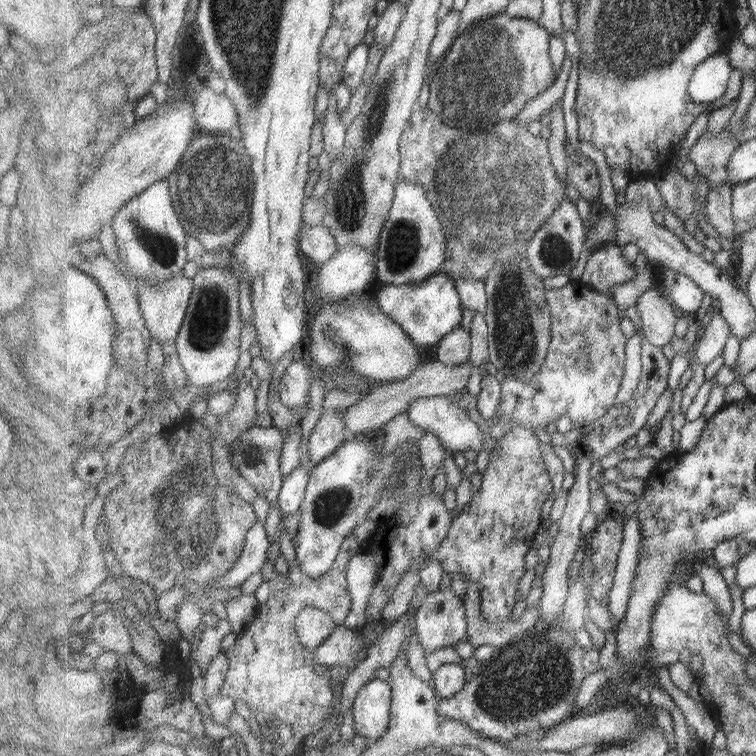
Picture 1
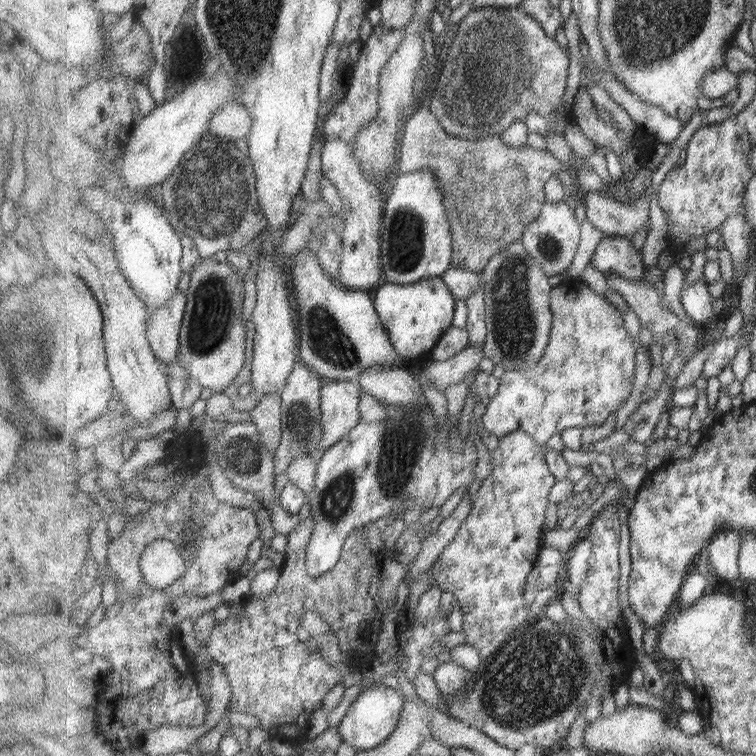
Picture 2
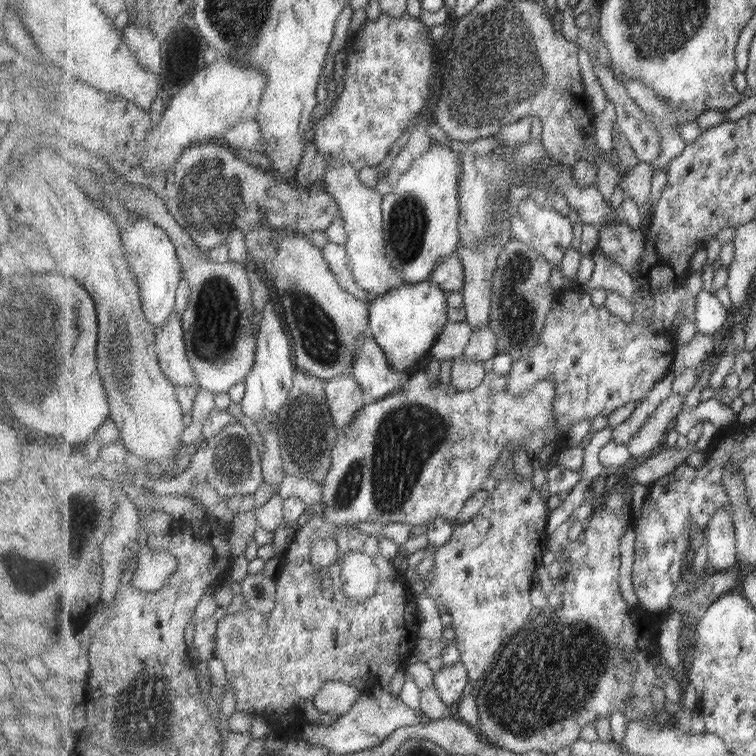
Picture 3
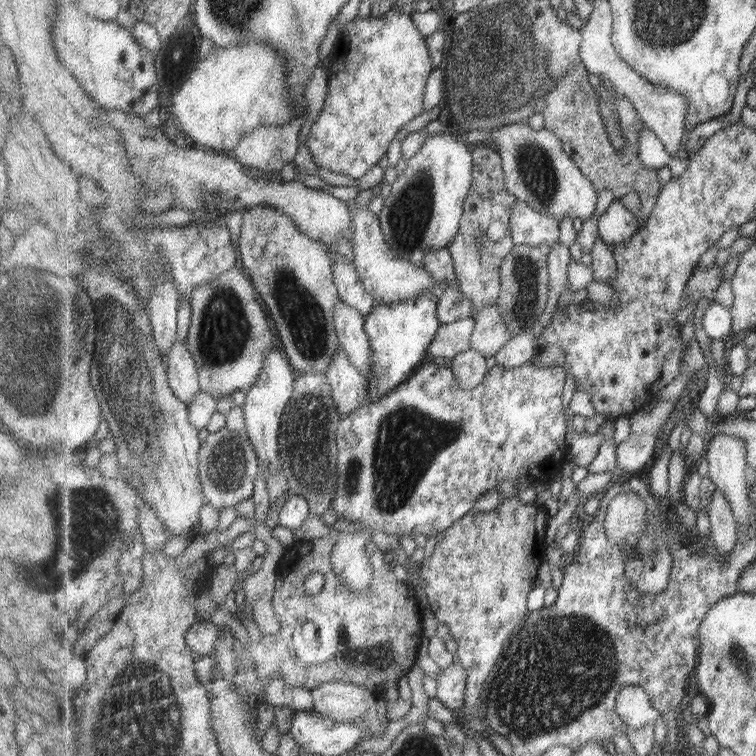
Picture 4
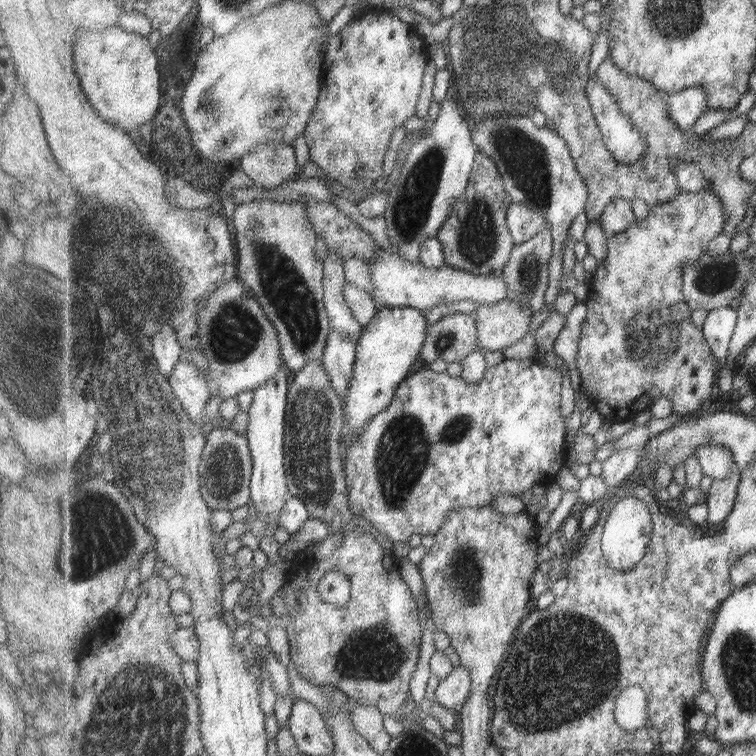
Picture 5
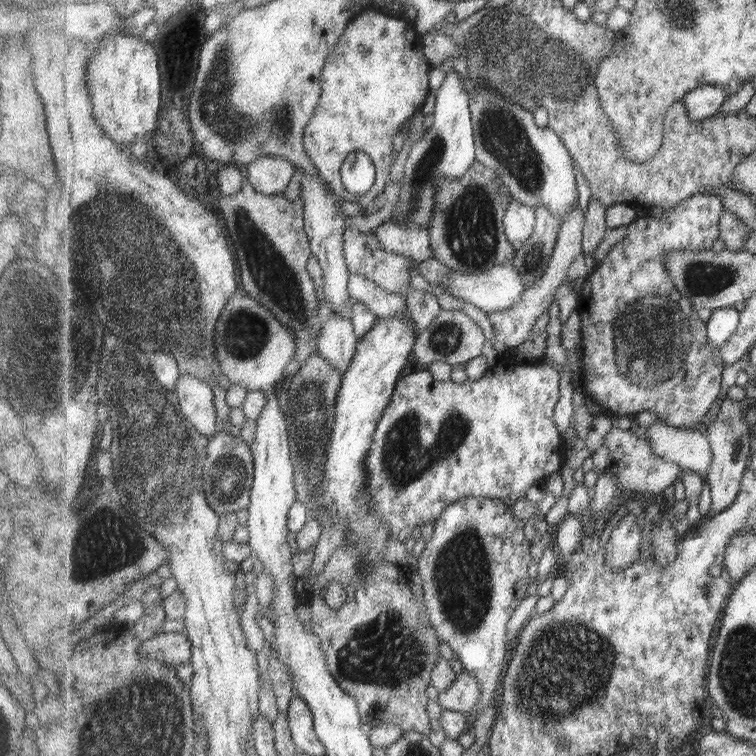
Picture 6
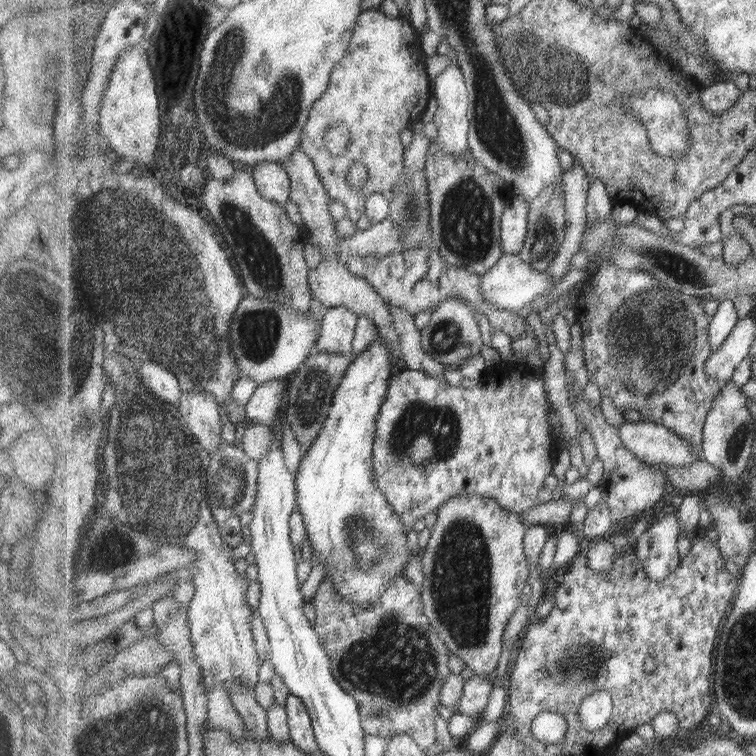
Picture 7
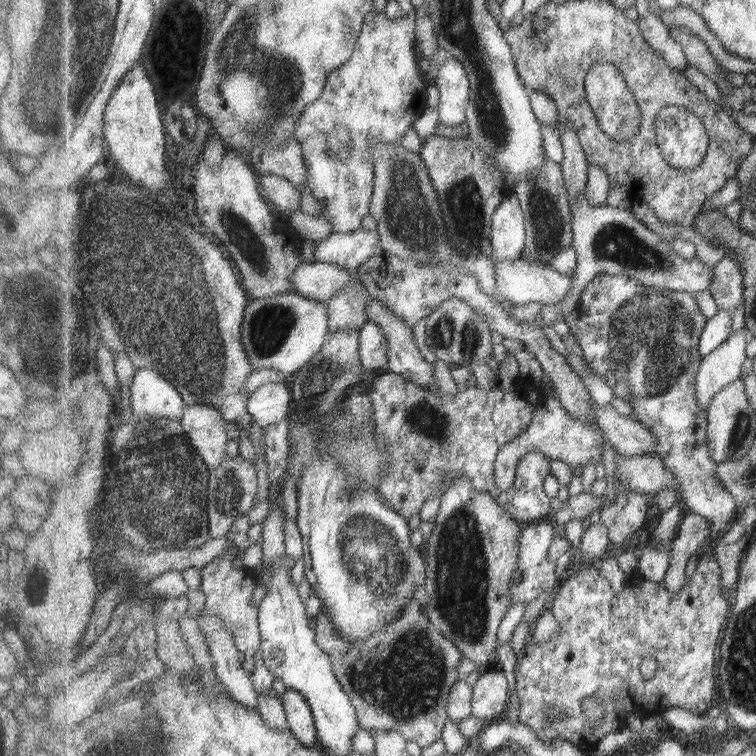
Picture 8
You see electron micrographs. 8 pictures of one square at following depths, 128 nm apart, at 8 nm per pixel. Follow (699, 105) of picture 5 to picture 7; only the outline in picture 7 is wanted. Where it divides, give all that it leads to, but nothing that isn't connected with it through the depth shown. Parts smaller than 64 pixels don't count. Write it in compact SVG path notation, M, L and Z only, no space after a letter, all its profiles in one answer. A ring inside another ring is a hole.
M719 81L709 87L703 87L701 98L704 107L715 114L731 110L743 96L744 91L733 81Z

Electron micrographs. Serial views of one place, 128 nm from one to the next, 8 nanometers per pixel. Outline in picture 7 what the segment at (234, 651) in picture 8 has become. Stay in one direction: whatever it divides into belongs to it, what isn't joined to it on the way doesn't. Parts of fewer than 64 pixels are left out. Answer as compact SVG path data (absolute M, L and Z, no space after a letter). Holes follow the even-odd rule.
M237 684L231 688L230 698L237 713L241 715L247 726L249 737L257 742L267 742L269 732L267 731L267 709L263 708L255 698L254 686L243 686Z

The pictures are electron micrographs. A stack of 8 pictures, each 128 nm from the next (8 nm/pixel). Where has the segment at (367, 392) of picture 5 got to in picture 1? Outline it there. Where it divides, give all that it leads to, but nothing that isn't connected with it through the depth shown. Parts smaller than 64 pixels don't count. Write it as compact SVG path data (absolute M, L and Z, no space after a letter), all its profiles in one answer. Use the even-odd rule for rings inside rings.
M439 273L415 284L390 284L382 287L376 295L379 309L388 314L405 329L417 347L435 346L457 328L462 327L465 307L455 286L454 279Z

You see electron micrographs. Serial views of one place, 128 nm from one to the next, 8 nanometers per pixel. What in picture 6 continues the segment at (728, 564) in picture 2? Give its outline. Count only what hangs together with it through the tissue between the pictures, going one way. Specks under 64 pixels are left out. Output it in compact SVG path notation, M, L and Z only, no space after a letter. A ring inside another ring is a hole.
M727 397L722 400L715 419L707 427L706 435L711 443L713 455L711 468L705 476L712 498L709 516L725 512L735 502L742 487L742 481L750 463L751 442L755 436L753 428L746 419L746 411L746 404Z

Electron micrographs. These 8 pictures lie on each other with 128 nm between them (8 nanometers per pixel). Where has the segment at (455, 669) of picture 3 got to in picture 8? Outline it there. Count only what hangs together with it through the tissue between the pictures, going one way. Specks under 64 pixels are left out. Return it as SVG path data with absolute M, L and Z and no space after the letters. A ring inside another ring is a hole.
M482 670L473 690L473 717L487 722L504 717L509 705L509 680L503 670Z

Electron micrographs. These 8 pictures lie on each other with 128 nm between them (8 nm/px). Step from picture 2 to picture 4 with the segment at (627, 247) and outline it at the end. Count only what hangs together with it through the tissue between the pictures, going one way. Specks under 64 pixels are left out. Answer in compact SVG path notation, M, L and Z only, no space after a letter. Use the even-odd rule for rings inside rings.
M616 198L598 220L601 240L613 246L633 241L633 236L641 227L642 223L637 215Z

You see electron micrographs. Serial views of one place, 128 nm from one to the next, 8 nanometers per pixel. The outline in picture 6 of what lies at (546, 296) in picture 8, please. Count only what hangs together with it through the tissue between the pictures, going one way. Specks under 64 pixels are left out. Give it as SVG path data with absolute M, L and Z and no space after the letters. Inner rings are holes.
M513 262L501 264L501 266L491 268L491 270L483 271L475 275L451 272L449 277L450 280L447 285L440 284L439 282L436 282L435 285L455 298L461 298L462 300L470 302L487 314L513 308L516 303L520 301L523 293L527 289L524 278L519 274L519 270L516 270Z

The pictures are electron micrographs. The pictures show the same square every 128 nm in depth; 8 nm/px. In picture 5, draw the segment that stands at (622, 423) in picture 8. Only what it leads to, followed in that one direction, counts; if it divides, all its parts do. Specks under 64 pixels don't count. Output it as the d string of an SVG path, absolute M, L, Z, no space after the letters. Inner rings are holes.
M720 444L702 446L696 450L696 456L703 466L703 475L713 478L714 481L727 480L731 476L735 454L730 448Z

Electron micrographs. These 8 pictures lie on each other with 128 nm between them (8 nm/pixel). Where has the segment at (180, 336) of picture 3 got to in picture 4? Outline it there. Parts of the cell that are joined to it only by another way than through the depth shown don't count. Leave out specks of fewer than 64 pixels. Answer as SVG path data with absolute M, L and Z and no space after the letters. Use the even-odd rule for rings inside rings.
M178 338L173 348L166 352L164 360L174 393L188 405L202 392L198 366L190 347Z

